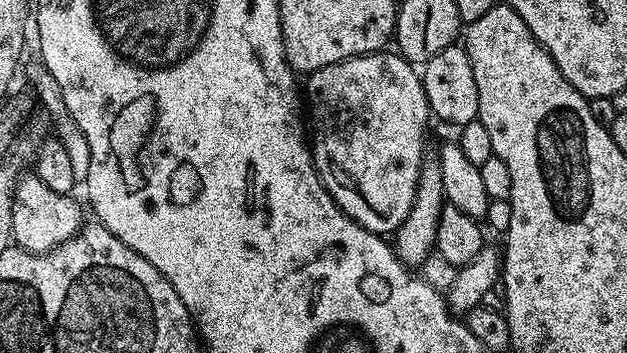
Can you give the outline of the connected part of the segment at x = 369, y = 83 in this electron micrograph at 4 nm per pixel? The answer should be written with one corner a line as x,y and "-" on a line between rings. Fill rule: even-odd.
376,52
374,54
362,54
356,58
346,58
337,64
329,64
325,68
315,70
311,74
306,75
305,78
305,82
307,82
307,90
305,86
305,102
306,105
307,102
311,105
309,122
310,125
311,122
315,125
315,138
313,134
309,145
315,170
319,174
319,180
329,192
329,196
333,196
333,200
343,210
344,214
348,214
353,221
364,226
366,230
370,230
371,233
380,236
394,235
395,231
398,230
405,220
405,216
409,216
409,208
413,208
413,196
417,196
417,180
425,161
423,149
427,146
427,125
433,122
433,115
427,103
420,71
412,63
408,62
402,54
398,52
387,53

